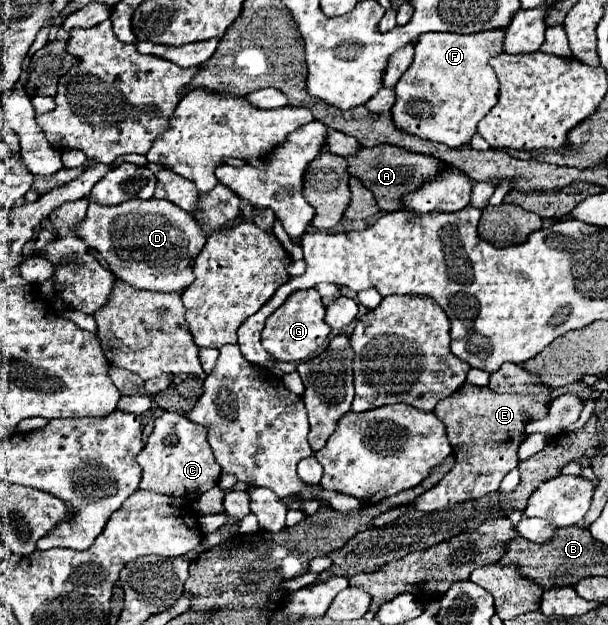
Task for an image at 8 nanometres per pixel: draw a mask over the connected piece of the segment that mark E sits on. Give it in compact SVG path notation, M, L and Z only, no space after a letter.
M465 383L457 393L439 401L433 413L447 427L447 437L455 455L455 467L431 491L425 491L407 507L397 507L381 513L381 517L373 519L371 527L389 525L409 509L429 513L497 491L501 479L519 465L517 447L523 441L525 423L529 419L543 419L547 415L547 399L549 399L547 385L543 385L541 393L537 395L499 395L489 387Z

